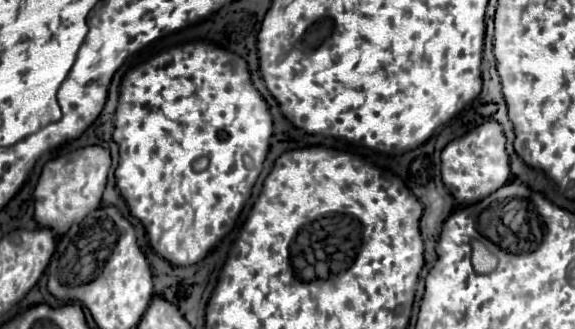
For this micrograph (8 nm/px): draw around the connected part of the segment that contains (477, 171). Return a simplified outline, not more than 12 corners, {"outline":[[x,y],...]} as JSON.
{"outline":[[484,122],[442,150],[442,180],[468,206],[510,178],[506,136]]}

